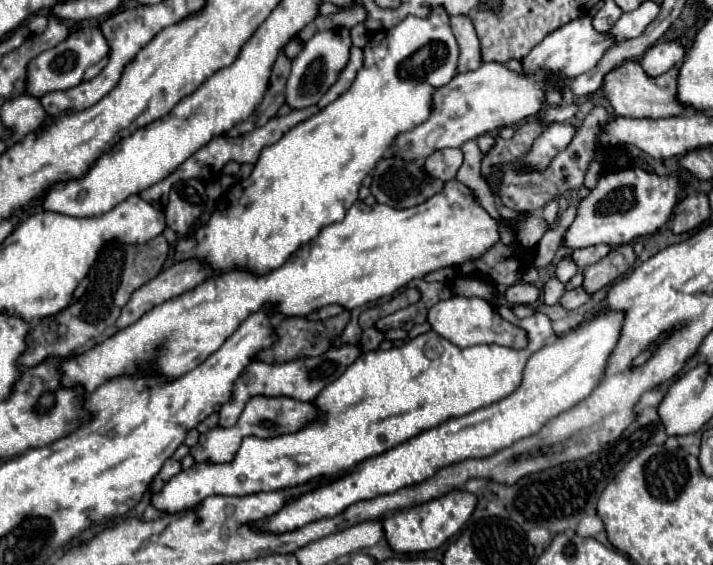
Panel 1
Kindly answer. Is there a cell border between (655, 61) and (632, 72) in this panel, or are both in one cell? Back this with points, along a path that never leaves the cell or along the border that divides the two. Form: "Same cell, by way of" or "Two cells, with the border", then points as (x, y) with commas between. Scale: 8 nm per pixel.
Two cells, with the border (639, 59), (643, 70), (650, 77), (660, 76), (671, 70), (673, 66), (678, 65)

